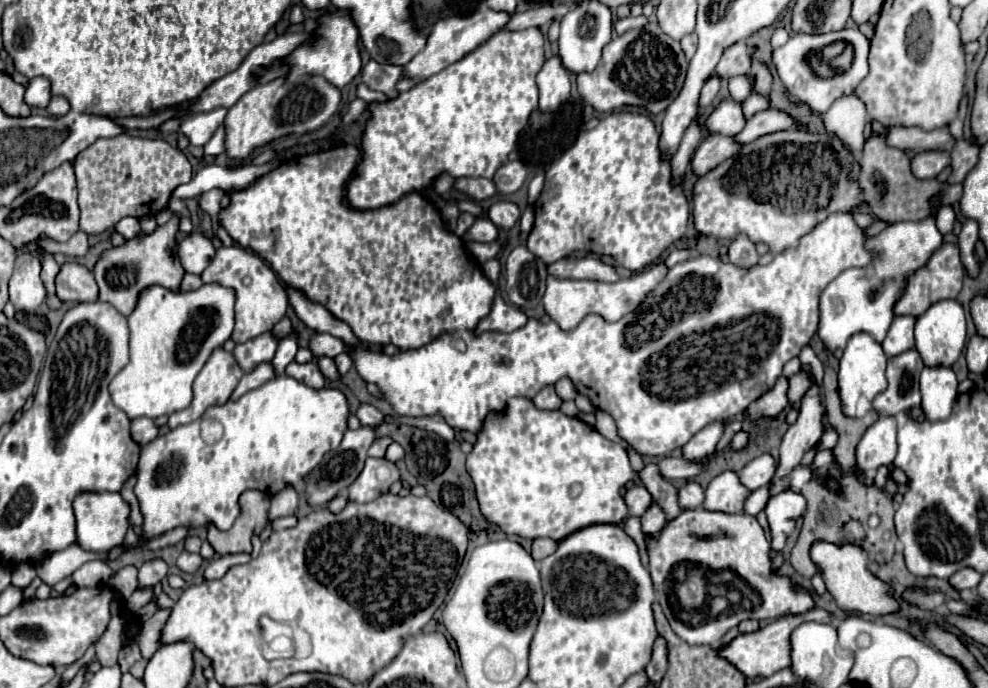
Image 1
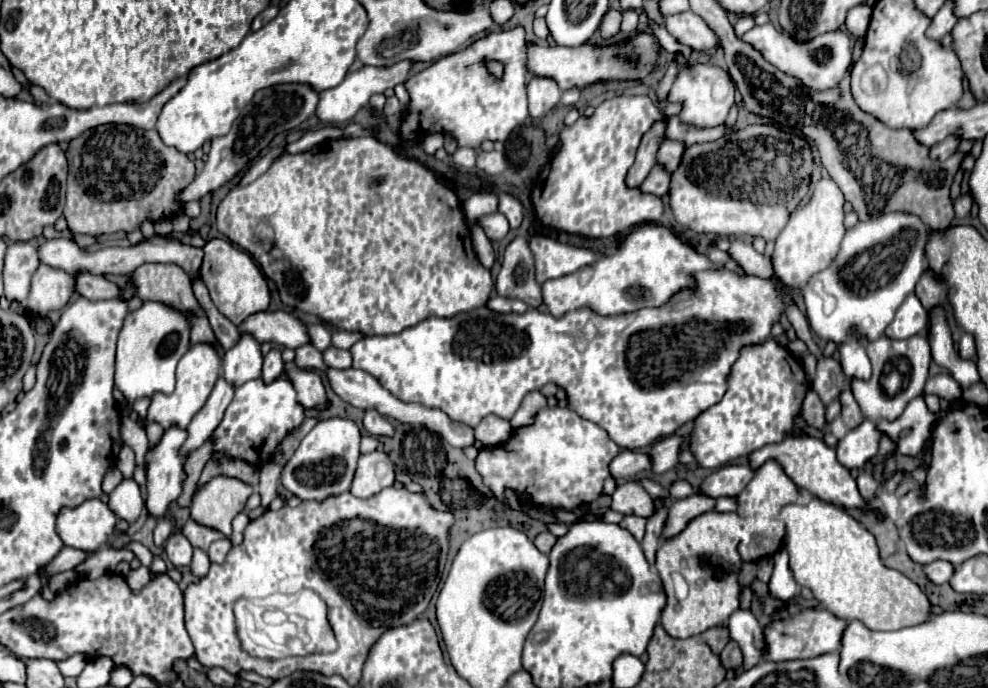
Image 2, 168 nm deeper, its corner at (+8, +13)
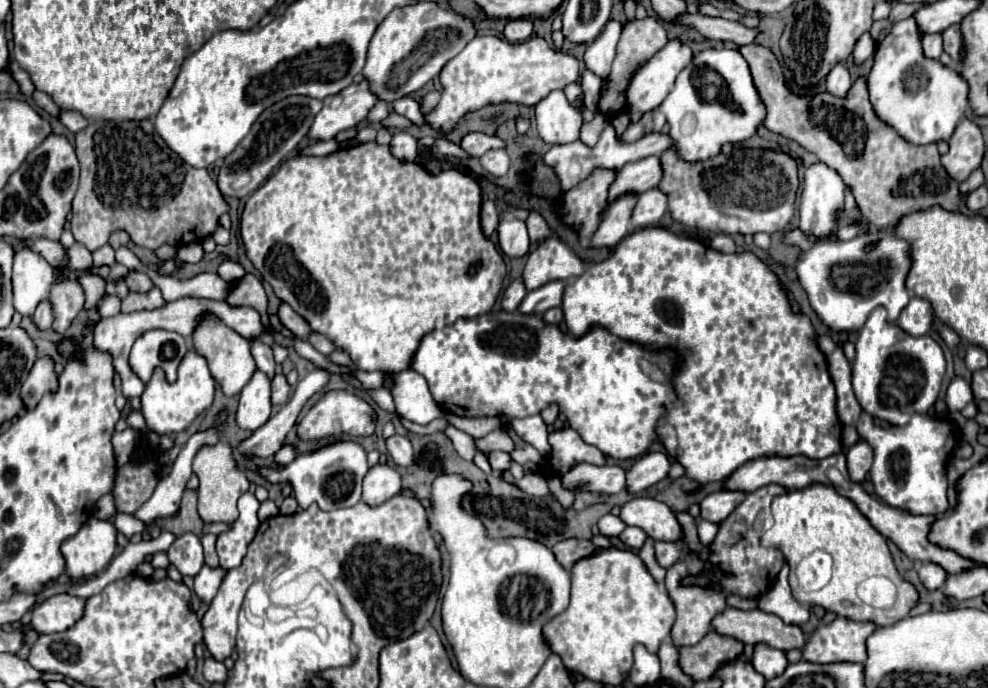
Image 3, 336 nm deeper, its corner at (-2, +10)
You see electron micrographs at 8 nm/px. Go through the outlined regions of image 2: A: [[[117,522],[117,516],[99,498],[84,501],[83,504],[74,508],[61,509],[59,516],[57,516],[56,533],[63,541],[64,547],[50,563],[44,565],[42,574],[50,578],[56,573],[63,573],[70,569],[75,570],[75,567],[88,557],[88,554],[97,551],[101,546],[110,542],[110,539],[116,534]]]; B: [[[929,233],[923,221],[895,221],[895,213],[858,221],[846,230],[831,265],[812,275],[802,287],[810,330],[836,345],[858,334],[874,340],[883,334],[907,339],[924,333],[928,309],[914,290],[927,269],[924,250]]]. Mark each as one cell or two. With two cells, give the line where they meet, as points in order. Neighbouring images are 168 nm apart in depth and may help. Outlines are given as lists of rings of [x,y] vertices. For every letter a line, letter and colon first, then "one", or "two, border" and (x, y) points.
A: two, border (64, 546), (78, 548), (88, 553)
B: two, border (913, 293), (898, 306), (892, 320), (884, 329), (884, 334)

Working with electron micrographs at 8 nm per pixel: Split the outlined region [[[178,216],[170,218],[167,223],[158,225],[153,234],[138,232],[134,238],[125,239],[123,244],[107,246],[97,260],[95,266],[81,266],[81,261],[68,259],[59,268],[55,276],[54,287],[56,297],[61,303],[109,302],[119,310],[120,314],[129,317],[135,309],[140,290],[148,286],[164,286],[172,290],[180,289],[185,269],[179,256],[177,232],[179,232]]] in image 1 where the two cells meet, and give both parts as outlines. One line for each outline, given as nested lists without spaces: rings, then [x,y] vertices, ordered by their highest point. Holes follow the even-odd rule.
[[[176,216],[167,223],[158,225],[153,234],[143,234],[140,231],[134,238],[125,239],[123,244],[107,246],[109,250],[101,254],[95,266],[90,266],[98,287],[98,302],[109,302],[120,314],[129,317],[135,309],[140,290],[154,285],[180,289],[180,279],[186,273],[179,256],[179,231],[179,218]]]
[[[68,259],[60,266],[54,280],[56,297],[61,303],[70,304],[98,301],[98,287],[91,268],[75,263],[81,261]]]

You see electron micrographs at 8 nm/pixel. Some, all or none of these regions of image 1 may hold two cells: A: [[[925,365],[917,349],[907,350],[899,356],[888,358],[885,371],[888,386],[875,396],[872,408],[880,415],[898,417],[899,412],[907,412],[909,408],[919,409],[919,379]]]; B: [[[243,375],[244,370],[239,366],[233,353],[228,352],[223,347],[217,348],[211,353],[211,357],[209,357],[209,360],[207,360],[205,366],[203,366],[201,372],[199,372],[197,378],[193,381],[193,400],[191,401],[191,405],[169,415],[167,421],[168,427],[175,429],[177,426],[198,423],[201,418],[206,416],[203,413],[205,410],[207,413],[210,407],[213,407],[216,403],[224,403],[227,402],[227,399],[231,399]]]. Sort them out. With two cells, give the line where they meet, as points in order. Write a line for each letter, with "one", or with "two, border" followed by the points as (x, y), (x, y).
A: one
B: one

